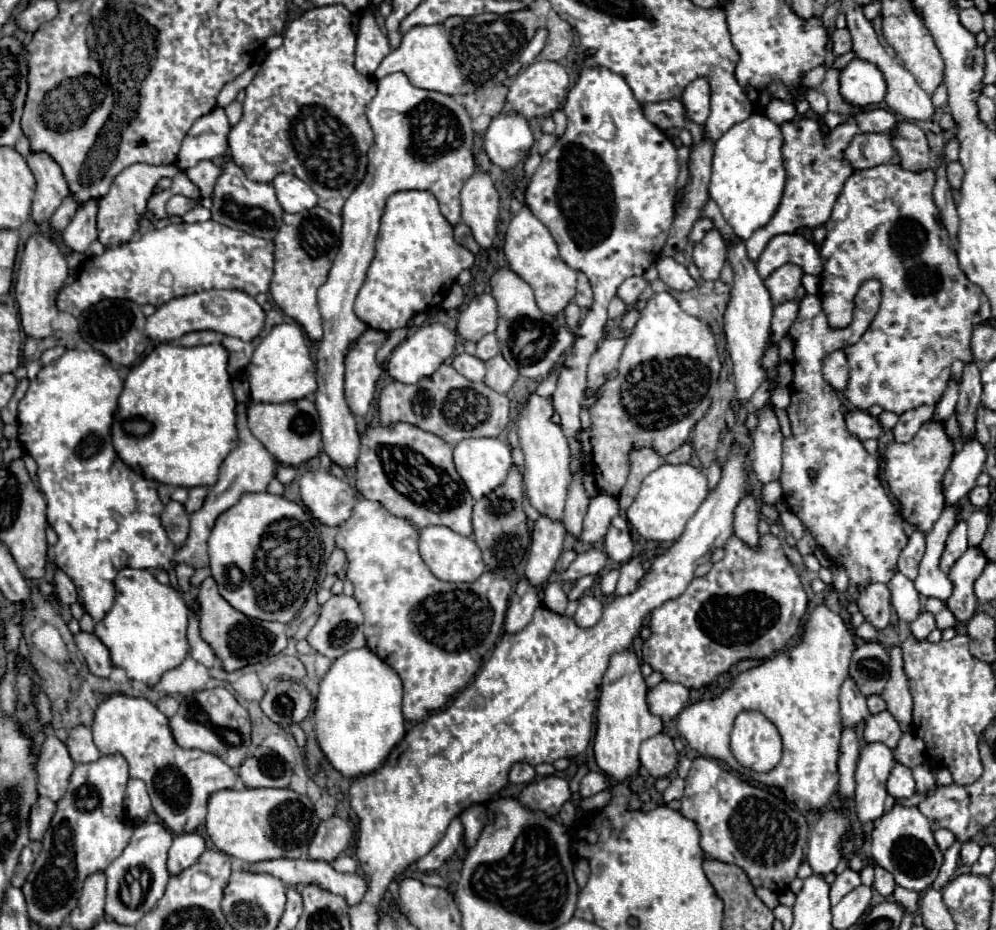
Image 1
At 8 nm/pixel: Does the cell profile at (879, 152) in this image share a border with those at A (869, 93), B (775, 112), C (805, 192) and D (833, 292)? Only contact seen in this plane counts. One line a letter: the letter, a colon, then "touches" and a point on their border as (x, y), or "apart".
A: apart
B: apart
C: touches (846, 149)
D: touches (872, 167)

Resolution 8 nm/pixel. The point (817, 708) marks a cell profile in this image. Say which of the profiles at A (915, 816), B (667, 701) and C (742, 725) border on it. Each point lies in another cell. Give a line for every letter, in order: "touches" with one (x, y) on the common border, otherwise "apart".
A: apart
B: touches (681, 711)
C: touches (776, 729)

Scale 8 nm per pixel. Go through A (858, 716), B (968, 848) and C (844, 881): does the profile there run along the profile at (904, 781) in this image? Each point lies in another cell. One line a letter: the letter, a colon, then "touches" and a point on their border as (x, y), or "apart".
A: apart
B: apart
C: apart

